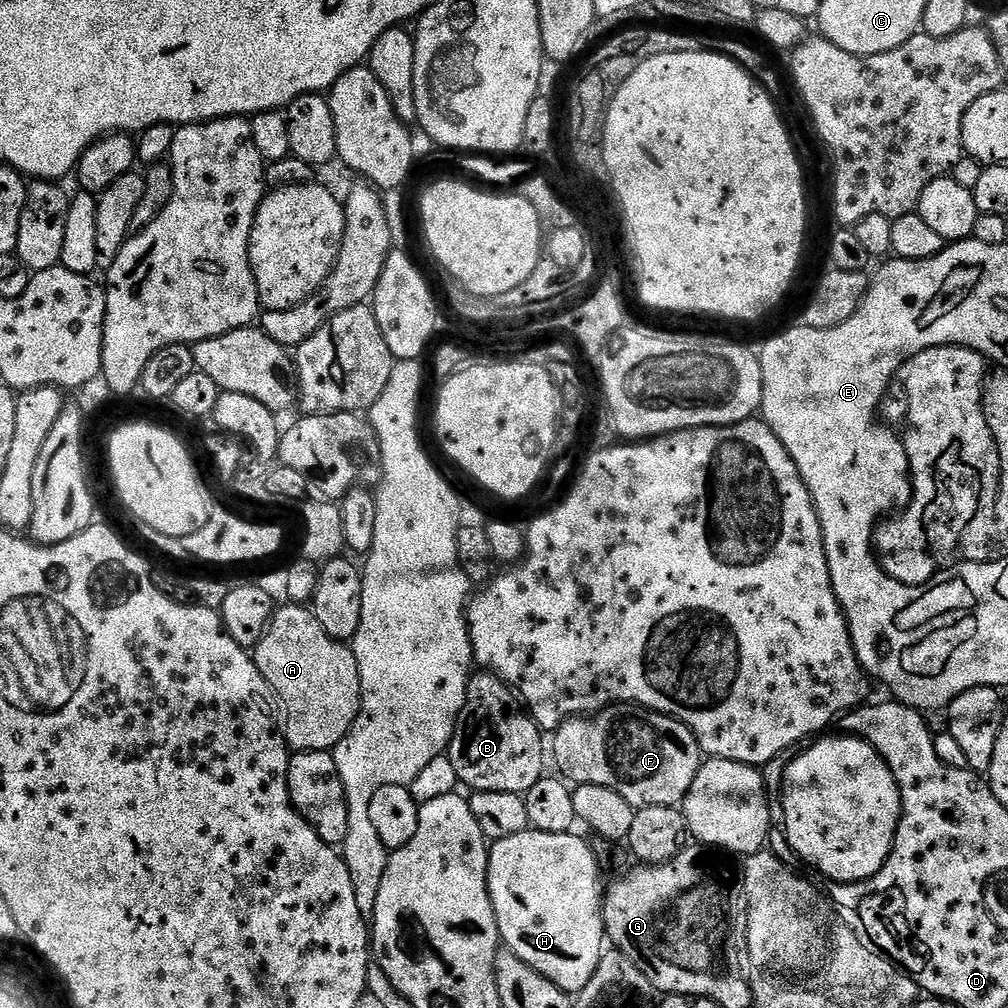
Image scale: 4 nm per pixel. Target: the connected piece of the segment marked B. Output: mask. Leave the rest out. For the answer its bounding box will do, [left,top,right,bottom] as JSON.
[446,674,546,794]

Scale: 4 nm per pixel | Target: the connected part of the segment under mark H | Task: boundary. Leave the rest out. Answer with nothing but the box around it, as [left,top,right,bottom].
[485,829,605,996]

